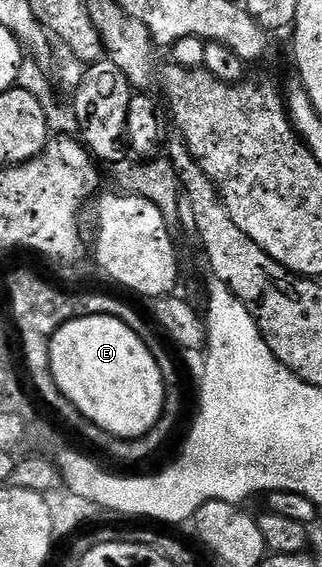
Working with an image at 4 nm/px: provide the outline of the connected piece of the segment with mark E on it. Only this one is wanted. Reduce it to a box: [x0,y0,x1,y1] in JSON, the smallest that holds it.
[50,315,166,439]

